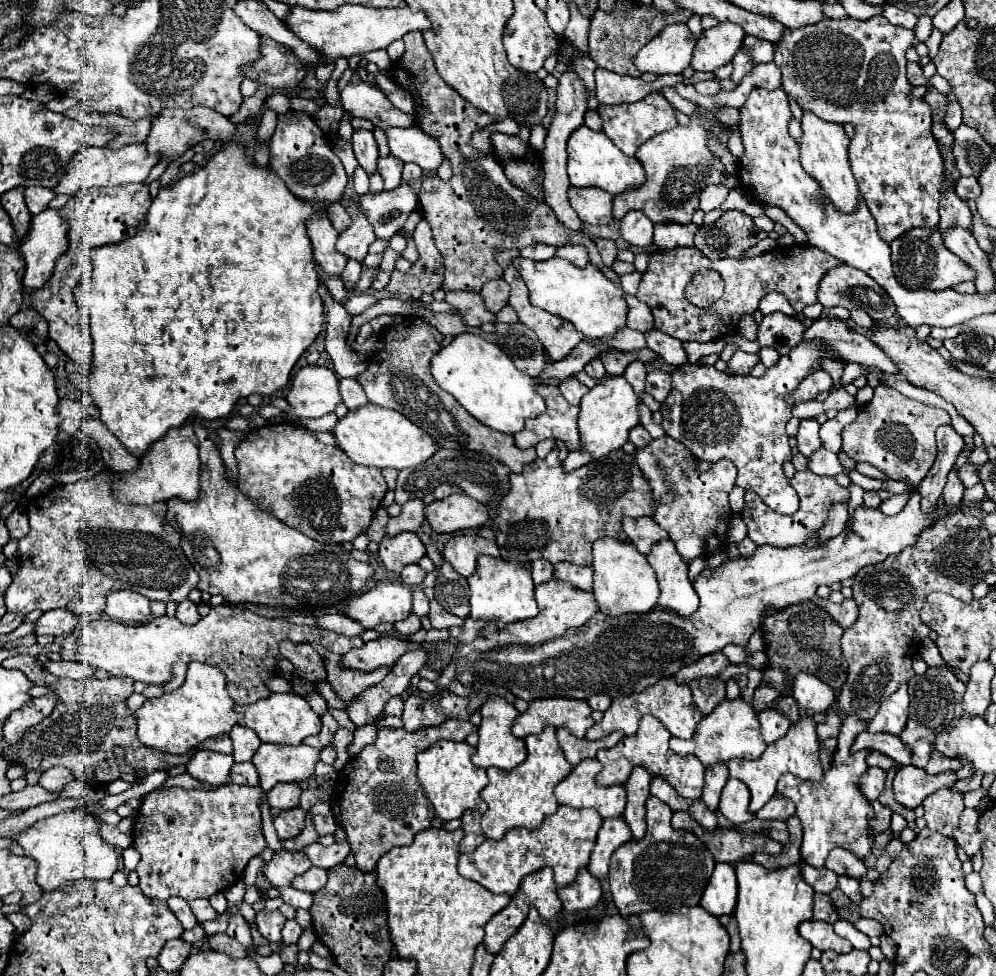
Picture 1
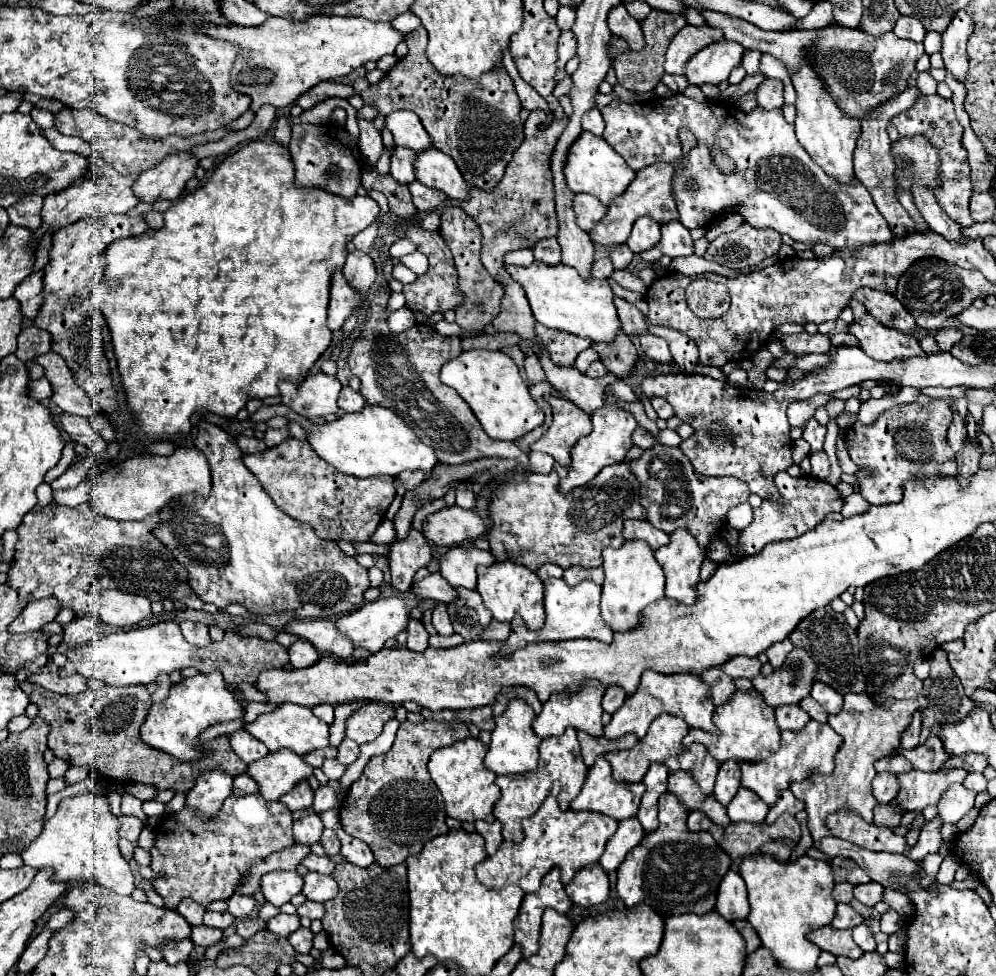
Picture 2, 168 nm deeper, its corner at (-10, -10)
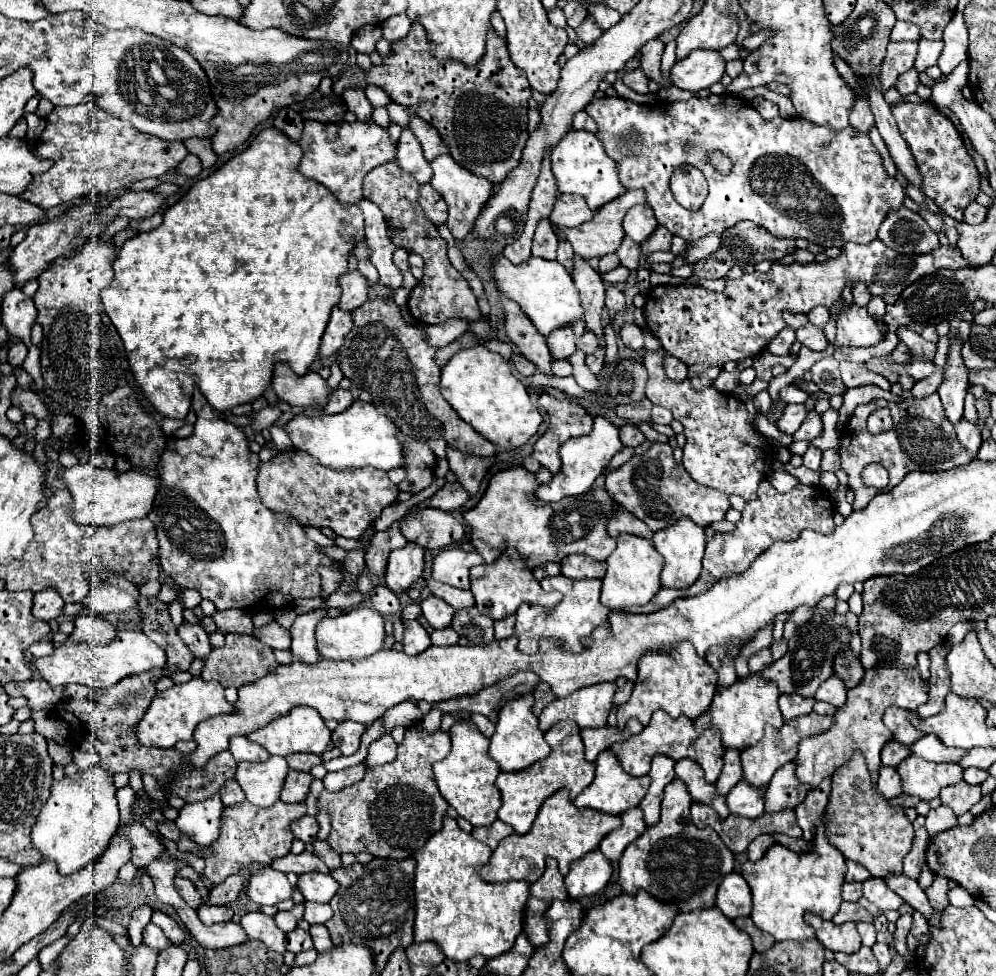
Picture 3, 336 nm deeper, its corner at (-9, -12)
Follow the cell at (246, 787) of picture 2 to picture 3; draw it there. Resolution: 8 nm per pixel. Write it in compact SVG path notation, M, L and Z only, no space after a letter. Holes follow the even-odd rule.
M228 780L228 782L220 788L220 796L222 796L224 806L234 806L234 804L246 800L246 794L242 792L242 788L240 788L240 784L238 784L236 780Z

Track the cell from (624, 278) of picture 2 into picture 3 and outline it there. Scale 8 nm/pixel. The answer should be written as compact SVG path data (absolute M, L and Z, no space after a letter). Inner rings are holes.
M618 266L618 268L614 268L612 272L606 272L606 274L602 274L602 280L604 282L610 282L610 284L624 284L626 282L626 278L628 278L628 270L624 268L624 266Z

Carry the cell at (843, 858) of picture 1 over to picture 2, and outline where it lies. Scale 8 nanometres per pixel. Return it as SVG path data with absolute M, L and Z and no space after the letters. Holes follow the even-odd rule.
M833 858L831 860L831 868L833 868L833 874L835 874L835 882L849 882L853 886L857 884L867 884L871 878L867 876L867 872L863 872L855 860L851 858Z

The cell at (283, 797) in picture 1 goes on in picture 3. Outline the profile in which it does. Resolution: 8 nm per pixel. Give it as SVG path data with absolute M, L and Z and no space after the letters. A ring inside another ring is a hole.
M290 770L288 776L286 776L286 782L284 782L280 800L282 800L282 802L288 802L288 804L304 802L306 796L308 796L308 792L310 792L310 782L312 782L310 772Z

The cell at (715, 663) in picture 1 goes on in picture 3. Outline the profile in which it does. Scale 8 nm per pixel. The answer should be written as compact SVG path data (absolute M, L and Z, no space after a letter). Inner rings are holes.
M764 648L762 652L756 652L754 656L750 656L748 660L748 668L750 672L762 672L766 666L772 664L772 654L770 654L770 648Z

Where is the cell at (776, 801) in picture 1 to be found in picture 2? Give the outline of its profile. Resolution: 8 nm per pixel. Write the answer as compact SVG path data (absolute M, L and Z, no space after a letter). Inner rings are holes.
M785 790L785 792L779 794L779 800L775 802L775 806L769 808L769 814L767 814L765 822L767 822L767 824L773 824L773 822L783 814L783 812L797 814L797 812L803 810L803 808L805 808L805 804L803 804L801 800L797 800L789 790Z

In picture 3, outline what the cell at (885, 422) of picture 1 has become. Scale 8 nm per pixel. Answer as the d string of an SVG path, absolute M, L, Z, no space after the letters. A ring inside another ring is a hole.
M930 394L926 398L908 398L900 404L896 402L886 402L886 400L878 400L878 402L870 402L870 404L862 404L854 410L854 416L850 418L846 430L842 432L842 442L840 442L840 456L842 456L842 470L848 474L850 480L850 488L854 490L854 510L864 510L868 506L868 502L886 490L892 490L906 474L920 470L920 472L940 472L940 470L952 470L958 466L968 464L972 458L968 456L968 452L960 446L954 426L948 422L948 418L944 416L942 410L942 402L938 398L938 394ZM878 408L888 408L894 420L892 430L888 432L880 432L880 434L872 434L866 428L866 420L872 412L876 412ZM878 462L882 464L888 474L890 474L890 482L884 490L878 488L866 488L860 480L860 472L872 464Z

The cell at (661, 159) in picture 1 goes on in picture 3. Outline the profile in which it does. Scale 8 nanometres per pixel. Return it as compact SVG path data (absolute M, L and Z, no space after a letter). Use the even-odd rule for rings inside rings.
M626 190L622 196L618 196L614 202L608 202L606 206L602 206L600 210L594 212L594 218L582 226L576 228L562 228L562 234L566 236L566 240L572 244L574 252L580 254L584 260L588 258L602 258L604 254L616 252L618 246L622 244L624 238L624 230L622 230L622 220L626 216L626 212L636 206L636 204L646 204L646 192L644 190Z

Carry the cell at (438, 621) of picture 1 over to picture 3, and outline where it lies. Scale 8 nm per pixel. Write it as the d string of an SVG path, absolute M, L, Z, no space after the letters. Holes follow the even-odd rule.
M426 598L420 602L422 606L422 612L424 612L424 618L428 620L428 624L436 630L442 630L446 626L450 626L450 620L454 616L454 608L452 606L446 606L446 602L442 602L440 598Z

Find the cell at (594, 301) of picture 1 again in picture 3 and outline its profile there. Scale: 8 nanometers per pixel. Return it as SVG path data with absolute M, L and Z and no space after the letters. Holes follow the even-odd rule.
M500 254L494 260L494 280L498 290L502 290L520 304L524 314L532 320L532 324L538 328L542 336L548 336L558 328L570 326L576 320L584 320L584 306L580 302L580 294L568 270L556 260L532 256L522 264L510 264L510 260Z

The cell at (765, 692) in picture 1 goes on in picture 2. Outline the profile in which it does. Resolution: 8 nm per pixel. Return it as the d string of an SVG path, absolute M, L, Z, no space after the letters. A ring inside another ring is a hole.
M793 648L779 670L767 676L755 676L753 686L773 708L781 704L797 704L805 696L809 696L811 686L815 682L815 672L817 664L807 658L807 650Z

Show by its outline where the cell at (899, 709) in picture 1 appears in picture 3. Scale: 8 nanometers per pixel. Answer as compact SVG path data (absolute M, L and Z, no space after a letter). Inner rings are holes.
M888 708L886 714L884 714L884 724L886 728L892 732L894 740L898 740L900 744L904 746L910 746L912 742L916 742L918 738L922 738L924 734L914 728L908 720L908 710L902 710L902 708Z

